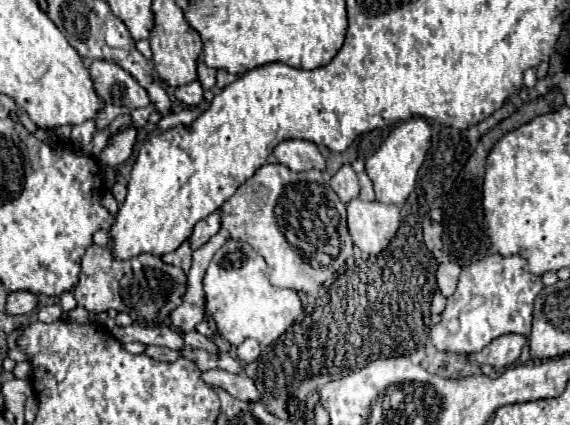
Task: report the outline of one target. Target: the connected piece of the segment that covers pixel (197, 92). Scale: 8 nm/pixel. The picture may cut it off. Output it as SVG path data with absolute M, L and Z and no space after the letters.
M194 80L190 84L184 84L184 86L176 88L176 98L180 102L184 102L186 106L198 106L204 100L204 88L198 80Z

